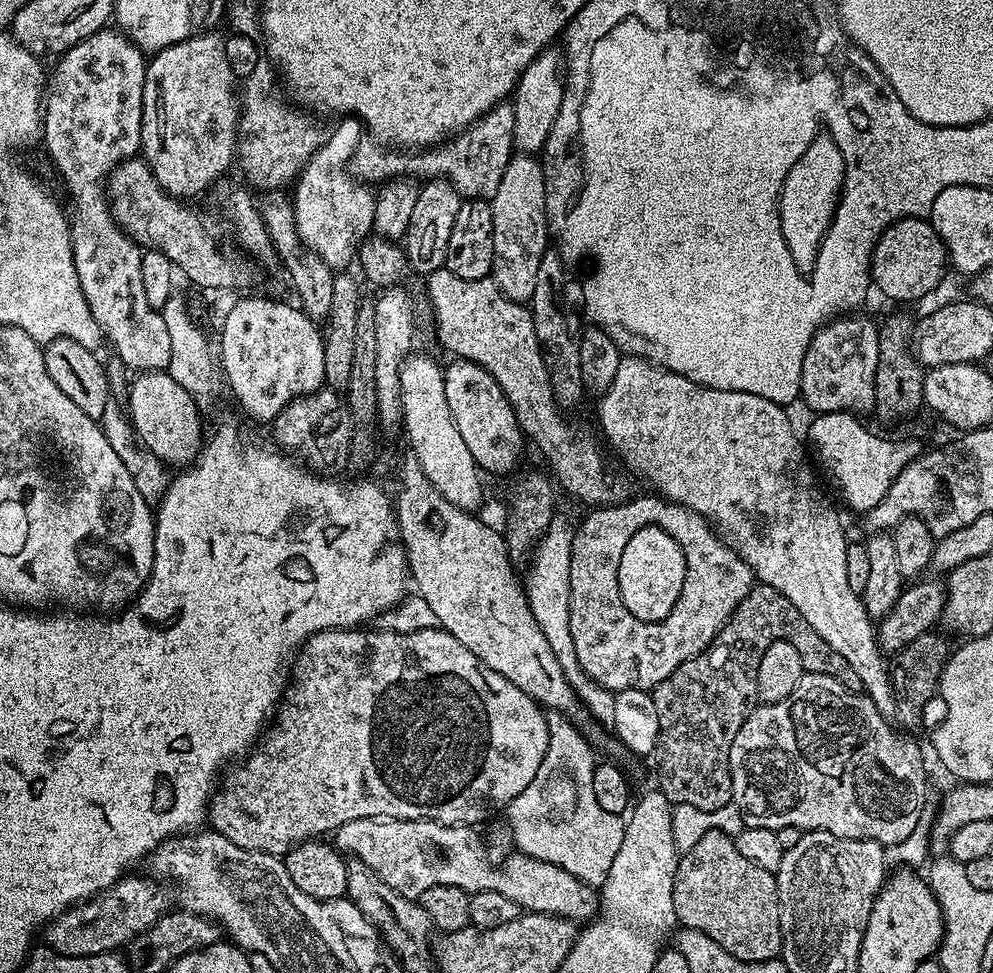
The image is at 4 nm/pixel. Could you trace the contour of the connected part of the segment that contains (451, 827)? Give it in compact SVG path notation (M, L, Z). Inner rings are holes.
M354 819L336 829L334 844L346 854L357 853L354 851L359 848L359 855L383 883L408 899L418 900L422 892L438 885L458 887L471 894L490 890L492 872L500 872L497 863L486 856L473 828L466 822L441 820Z

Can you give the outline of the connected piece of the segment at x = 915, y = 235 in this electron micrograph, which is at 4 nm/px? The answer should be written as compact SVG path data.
M924 218L898 220L880 235L872 252L872 280L892 300L920 300L940 284L948 268L945 237Z

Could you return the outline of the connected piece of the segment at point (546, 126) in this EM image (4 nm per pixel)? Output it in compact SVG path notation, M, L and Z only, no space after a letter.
M549 46L536 56L534 62L520 75L511 106L514 110L514 145L521 153L539 153L550 138L550 130L554 130L558 110L562 110L566 87L565 72L565 53L561 49L559 52L556 46Z

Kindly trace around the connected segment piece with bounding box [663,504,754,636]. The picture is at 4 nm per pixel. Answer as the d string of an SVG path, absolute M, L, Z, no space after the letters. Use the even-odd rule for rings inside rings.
M672 504L663 509L667 517L665 531L679 541L685 556L685 581L683 582L682 606L690 608L694 614L702 614L706 620L708 634L720 633L720 627L732 617L732 611L746 598L748 591L754 587L752 567L741 558L735 547L723 544L719 540L717 529L705 516L699 516L680 504Z

